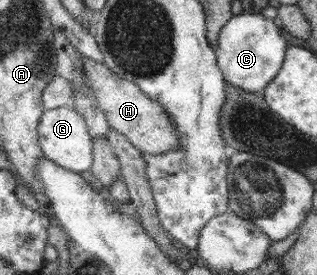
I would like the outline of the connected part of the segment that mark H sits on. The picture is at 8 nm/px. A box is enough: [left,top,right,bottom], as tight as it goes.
[83,57,180,154]

